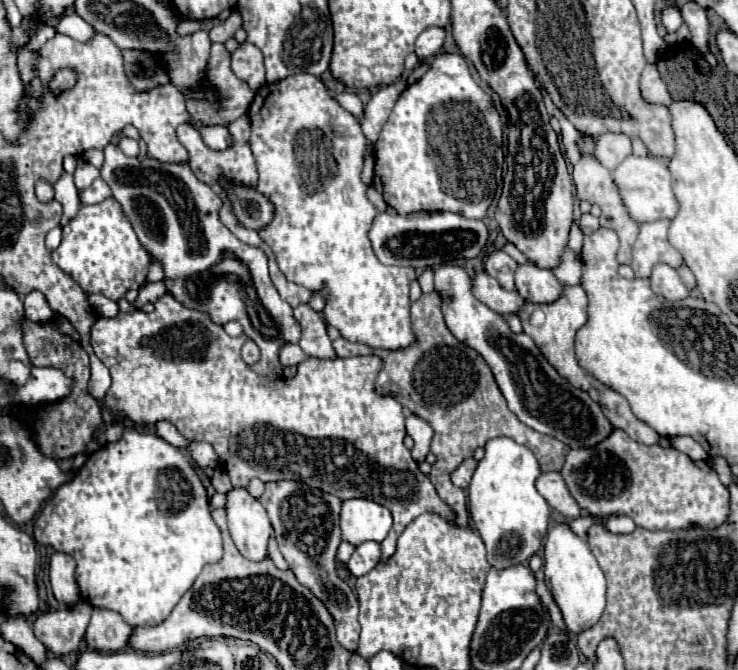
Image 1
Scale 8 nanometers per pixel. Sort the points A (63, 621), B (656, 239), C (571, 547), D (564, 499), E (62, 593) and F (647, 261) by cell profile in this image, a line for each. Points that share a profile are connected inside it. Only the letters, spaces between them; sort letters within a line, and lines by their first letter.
A
B F
C
D
E

